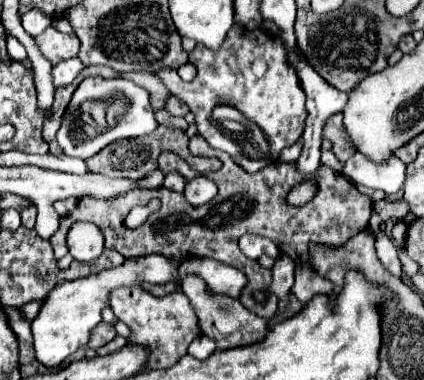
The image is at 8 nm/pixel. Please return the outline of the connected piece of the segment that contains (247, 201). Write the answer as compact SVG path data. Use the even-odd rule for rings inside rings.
M200 136L190 138L190 152L192 154L210 154L214 158L222 160L222 168L218 170L218 194L212 202L202 204L202 206L190 206L184 198L184 194L176 194L166 188L158 190L132 190L116 200L94 200L94 198L80 198L76 210L64 218L60 218L60 228L58 232L50 238L56 259L59 260L68 254L69 250L66 242L68 228L72 222L84 220L84 222L94 222L102 234L104 234L104 246L114 248L122 252L126 258L142 258L150 254L160 254L170 260L184 260L190 256L208 256L214 260L220 260L228 266L234 266L242 270L248 276L248 284L244 286L240 294L240 302L254 312L256 316L262 316L270 320L276 314L278 308L278 298L270 298L264 306L258 306L250 296L256 290L268 288L270 286L270 270L262 268L258 260L248 260L240 248L238 248L238 238L246 232L250 234L260 234L266 238L272 238L282 252L286 252L290 258L294 258L296 264L310 262L308 260L308 244L326 244L326 246L342 246L346 240L350 240L356 232L360 232L372 214L372 200L366 194L360 194L354 184L346 178L340 178L338 172L334 172L330 166L320 164L320 168L308 176L300 176L296 172L296 162L282 164L282 162L272 162L266 168L262 168L256 174L244 172L226 152L218 152L210 148ZM300 182L314 182L316 184L316 194L310 202L304 206L292 206L288 204L286 196L288 192L298 186ZM152 198L162 200L162 208L152 214L140 228L126 228L124 218L128 212L138 206L138 204L148 204Z

